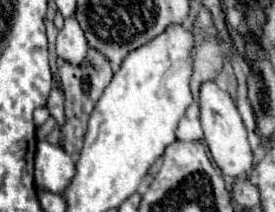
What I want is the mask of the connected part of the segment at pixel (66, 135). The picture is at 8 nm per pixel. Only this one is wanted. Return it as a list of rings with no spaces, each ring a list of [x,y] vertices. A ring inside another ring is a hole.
[[[89,48],[85,62],[81,62],[81,66],[73,66],[71,62],[63,60],[59,66],[59,76],[61,76],[61,88],[65,92],[65,124],[61,126],[61,144],[67,154],[79,154],[83,146],[85,130],[87,130],[87,120],[97,100],[101,98],[105,86],[109,84],[113,76],[113,68],[111,68],[111,62],[105,58],[105,54]]]

